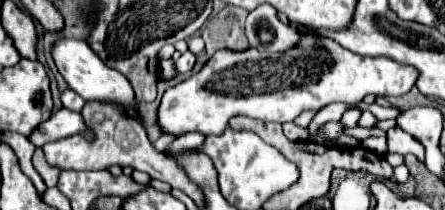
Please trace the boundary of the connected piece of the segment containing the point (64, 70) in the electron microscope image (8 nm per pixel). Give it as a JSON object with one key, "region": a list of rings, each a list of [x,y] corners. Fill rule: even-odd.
{"region":[[[59,38],[55,44],[53,44],[53,60],[55,60],[55,66],[59,70],[59,74],[67,80],[69,88],[75,90],[77,94],[81,94],[85,100],[99,100],[99,102],[115,102],[115,104],[121,104],[129,110],[131,116],[135,116],[139,120],[139,114],[135,112],[133,114],[133,88],[131,84],[127,82],[125,76],[121,76],[121,72],[117,70],[111,70],[107,68],[99,56],[89,48],[89,44],[85,40],[77,40],[77,38]]]}

